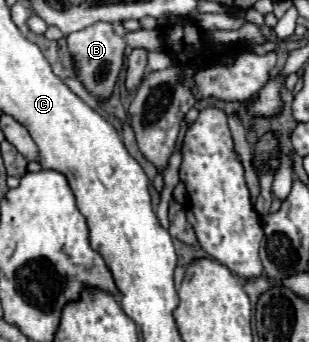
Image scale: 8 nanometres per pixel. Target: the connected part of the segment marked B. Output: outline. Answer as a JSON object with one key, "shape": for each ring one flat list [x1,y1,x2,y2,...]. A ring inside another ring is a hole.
{"shape":[[94,23,92,27,86,27,78,33,72,33,66,37,68,41,68,51,70,57,74,61,74,71,76,71,76,79,82,83,82,87,96,97,98,101,106,101,110,99,114,85,118,81,122,63,124,63,124,47,126,41,122,37,118,37,112,29,112,23]]}

